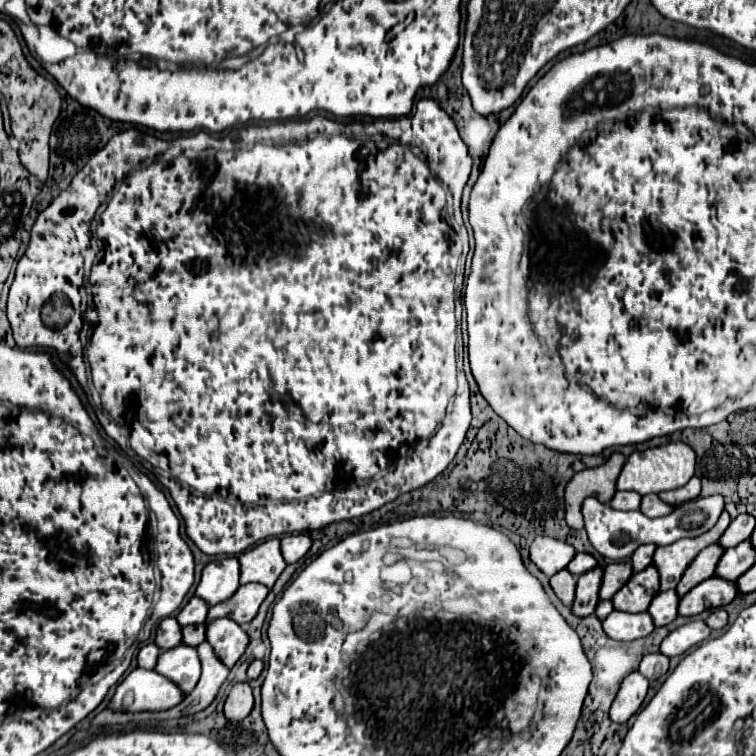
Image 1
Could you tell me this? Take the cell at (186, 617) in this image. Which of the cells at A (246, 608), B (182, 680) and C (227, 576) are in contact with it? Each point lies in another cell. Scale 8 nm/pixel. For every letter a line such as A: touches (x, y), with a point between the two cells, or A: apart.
A: touches (206, 615)
B: apart
C: touches (202, 599)

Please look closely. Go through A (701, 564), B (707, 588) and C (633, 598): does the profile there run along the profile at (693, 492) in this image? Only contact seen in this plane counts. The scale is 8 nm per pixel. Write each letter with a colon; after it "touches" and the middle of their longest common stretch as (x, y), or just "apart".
A: apart
B: apart
C: apart

